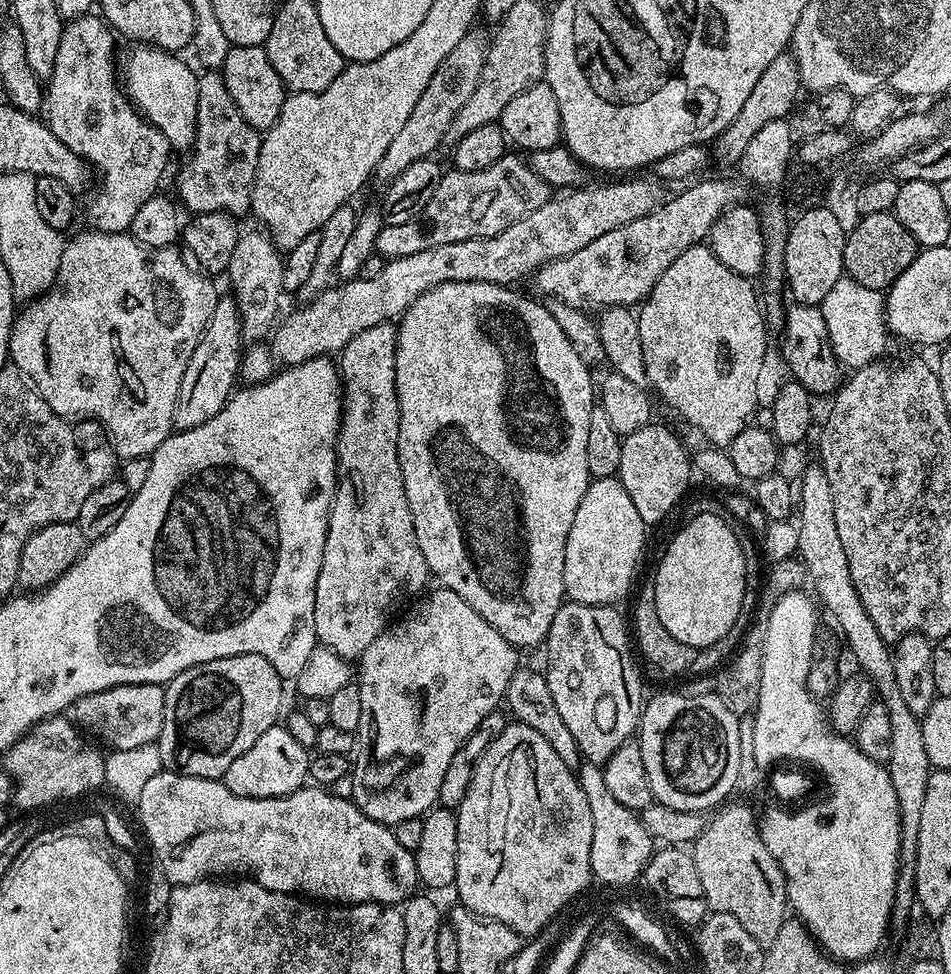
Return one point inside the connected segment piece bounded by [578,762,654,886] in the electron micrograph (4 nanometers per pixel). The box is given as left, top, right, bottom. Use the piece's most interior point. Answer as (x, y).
(620, 838)

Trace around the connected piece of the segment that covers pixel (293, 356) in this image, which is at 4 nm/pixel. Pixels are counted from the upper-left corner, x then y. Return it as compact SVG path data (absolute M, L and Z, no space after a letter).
M620 178L617 184L565 191L558 195L557 200L556 197L548 199L538 206L538 210L526 214L526 218L506 226L506 230L498 234L418 250L418 254L406 254L406 258L387 261L383 265L385 268L378 269L373 276L365 275L329 286L300 306L304 308L290 313L285 320L283 317L275 325L270 336L272 356L284 366L301 364L319 356L331 357L340 353L354 334L362 334L362 330L370 330L370 326L395 321L418 297L443 284L490 282L515 285L515 280L531 277L536 269L551 260L574 254L582 250L582 246L590 246L594 238L602 238L602 234L610 234L610 230L618 230L618 226L626 226L626 222L634 222L664 203L665 185L659 179L632 179L636 178Z

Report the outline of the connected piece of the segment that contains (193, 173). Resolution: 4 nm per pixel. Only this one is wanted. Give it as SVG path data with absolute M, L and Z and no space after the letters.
M204 70L199 77L196 137L187 153L188 161L176 176L175 195L192 214L228 212L237 218L247 217L252 206L261 133L238 114L238 106L234 106L234 98L230 98L230 90L226 90L226 82L219 71Z

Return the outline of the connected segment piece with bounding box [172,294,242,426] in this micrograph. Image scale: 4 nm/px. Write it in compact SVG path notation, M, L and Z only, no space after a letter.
M221 295L214 306L214 314L210 314L210 322L202 338L198 338L198 346L194 346L194 354L190 354L190 362L186 362L186 374L182 376L182 386L178 386L173 425L191 426L210 422L210 418L214 418L214 414L226 406L238 384L241 355L238 306L231 295Z

